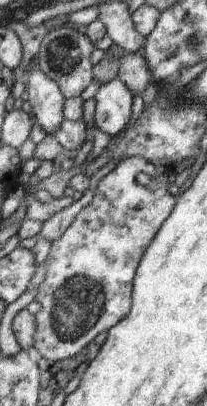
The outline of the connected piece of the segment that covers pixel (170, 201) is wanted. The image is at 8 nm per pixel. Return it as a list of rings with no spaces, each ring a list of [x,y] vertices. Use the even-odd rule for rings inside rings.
[[[131,156],[130,158],[121,160],[113,171],[108,173],[100,180],[93,200],[77,214],[73,223],[63,233],[60,239],[51,242],[50,252],[48,253],[47,259],[47,274],[44,281],[38,286],[39,294],[36,298],[36,300],[40,303],[40,310],[39,313],[34,315],[36,332],[32,346],[39,351],[43,359],[49,360],[50,362],[60,362],[61,360],[75,357],[75,355],[77,355],[80,351],[83,351],[85,347],[93,342],[99,333],[108,332],[114,325],[117,325],[119,321],[127,317],[127,314],[131,311],[132,306],[132,291],[137,266],[139,265],[147,246],[151,243],[151,241],[153,241],[155,234],[159,231],[161,225],[165,223],[165,220],[169,217],[169,215],[171,215],[176,202],[176,198],[173,197],[167,190],[169,185],[167,181],[168,175],[169,171],[166,168],[153,165],[148,159],[142,158],[141,156]],[[139,173],[147,173],[147,175],[157,179],[157,188],[154,191],[150,191],[140,185],[137,182],[137,175],[139,175]]]

